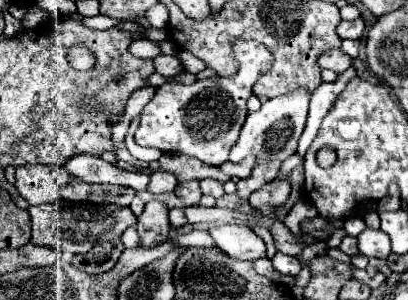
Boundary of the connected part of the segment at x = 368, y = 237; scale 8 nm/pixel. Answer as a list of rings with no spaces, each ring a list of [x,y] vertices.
[[[365,229],[357,239],[359,239],[359,253],[363,253],[363,255],[367,255],[367,257],[385,259],[385,257],[391,253],[389,235],[383,233],[383,231]]]

